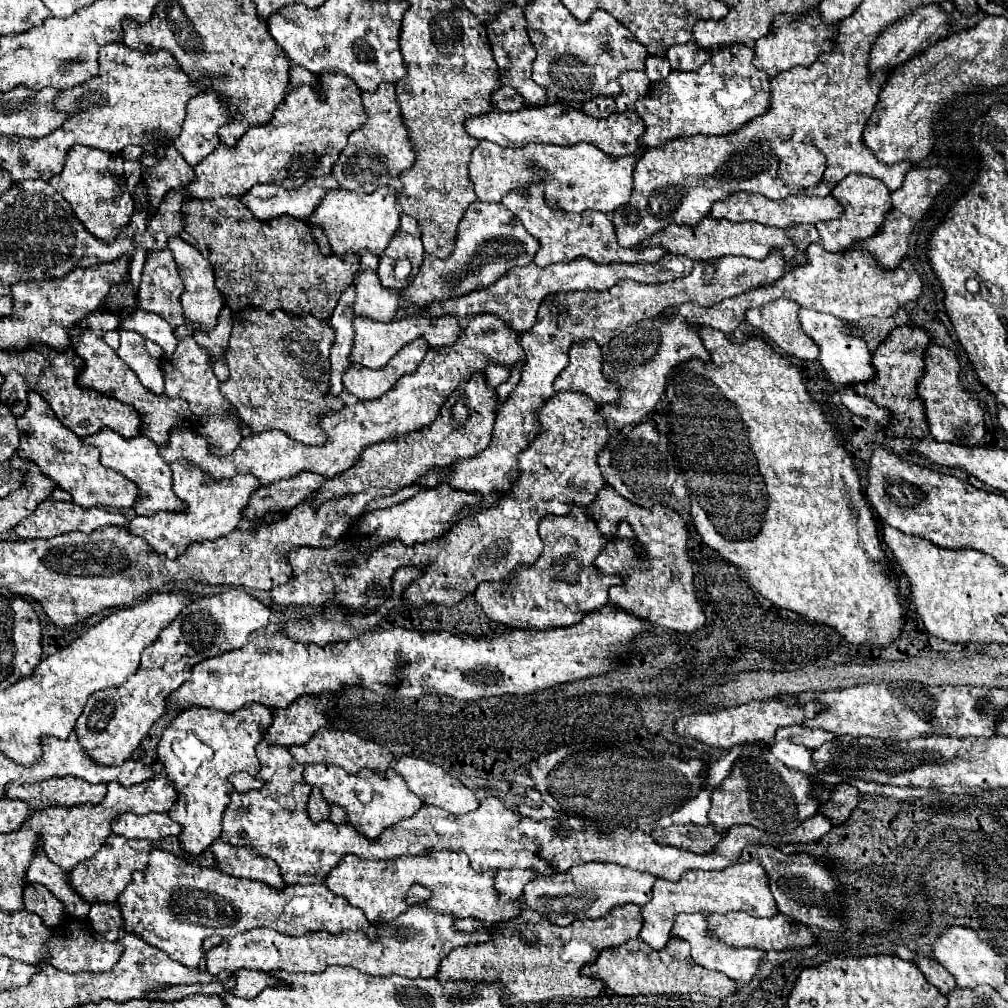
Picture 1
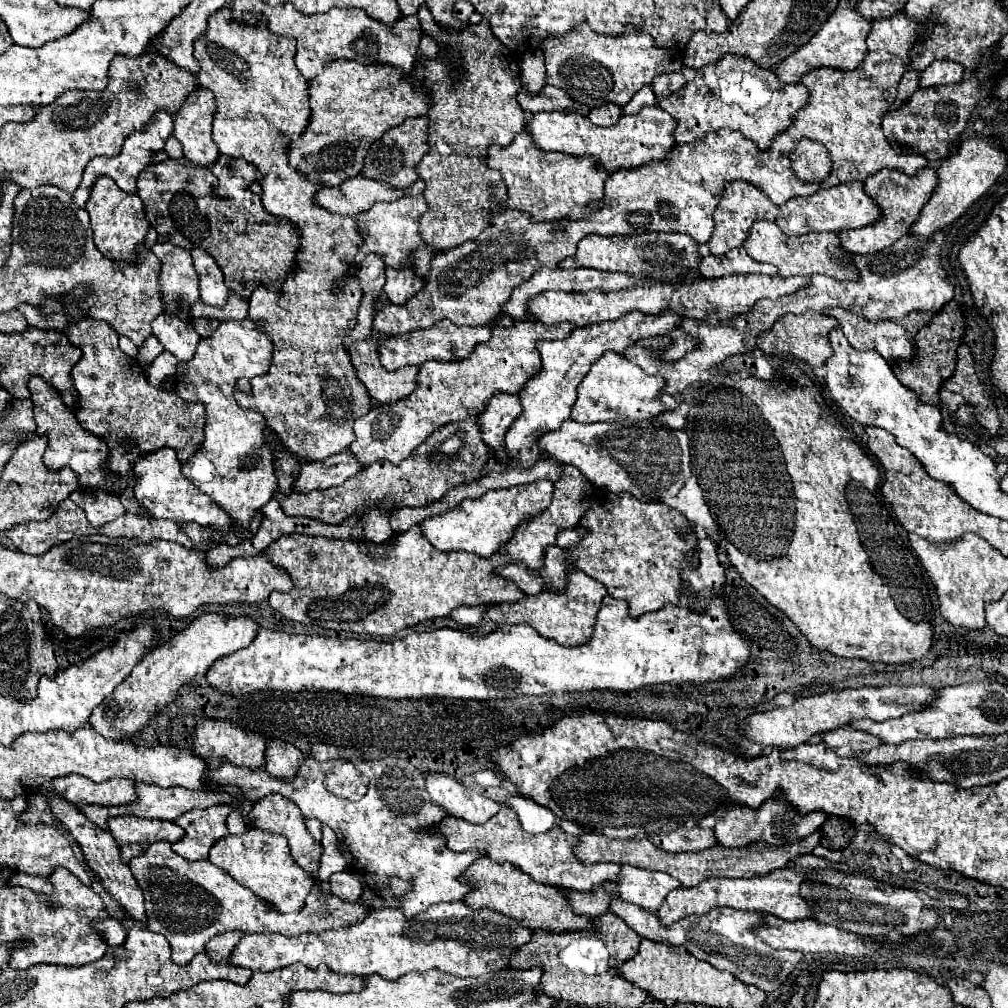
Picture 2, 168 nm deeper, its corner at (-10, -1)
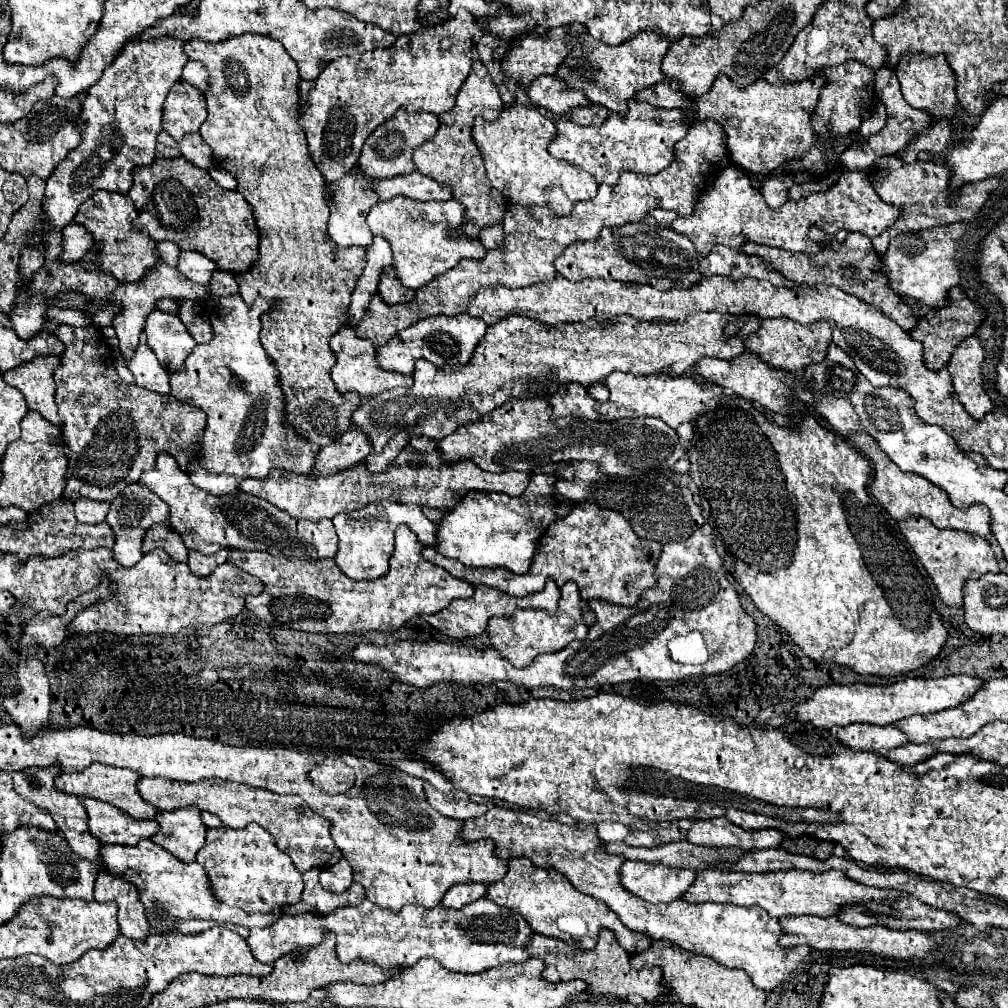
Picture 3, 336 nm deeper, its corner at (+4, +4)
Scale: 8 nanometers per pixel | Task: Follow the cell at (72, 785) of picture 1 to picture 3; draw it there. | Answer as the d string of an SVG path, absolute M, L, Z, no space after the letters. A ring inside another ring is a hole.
M90 764L88 768L84 768L82 772L62 772L58 778L56 778L56 788L60 792L66 792L66 794L76 794L78 798L96 798L96 800L102 800L102 802L108 802L120 810L124 810L126 814L130 814L132 818L154 818L160 810L156 810L152 804L148 804L140 792L138 792L138 780L142 776L138 772L132 772L128 768L114 768L114 766L106 766L106 764Z

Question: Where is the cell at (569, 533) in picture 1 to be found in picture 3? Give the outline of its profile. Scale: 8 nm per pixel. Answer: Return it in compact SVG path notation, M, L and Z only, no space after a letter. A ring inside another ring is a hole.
M574 582L562 586L562 598L556 614L548 614L544 610L516 610L510 618L492 618L488 622L488 634L492 646L498 650L502 658L506 658L512 666L524 668L530 666L538 654L552 654L560 648L566 648L572 640L584 640L588 628L582 622L580 608L580 592Z

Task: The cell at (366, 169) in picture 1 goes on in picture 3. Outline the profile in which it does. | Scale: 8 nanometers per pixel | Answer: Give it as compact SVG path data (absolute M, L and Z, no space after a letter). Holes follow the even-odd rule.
M414 112L402 118L390 118L384 124L380 124L380 128L376 128L360 154L358 164L372 176L372 178L394 178L400 174L410 174L412 170L416 170L414 162L412 162L412 150L418 148L420 144L424 144L428 138L432 138L438 130L438 116L430 114L430 112Z

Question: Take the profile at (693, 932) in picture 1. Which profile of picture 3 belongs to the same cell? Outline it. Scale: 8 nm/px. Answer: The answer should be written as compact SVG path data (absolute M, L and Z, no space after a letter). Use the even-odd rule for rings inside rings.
M494 806L486 814L466 820L462 836L468 842L478 838L492 838L496 844L496 856L504 860L524 856L530 858L536 866L556 868L572 882L576 890L606 902L608 908L616 912L622 924L630 930L648 934L654 940L670 940L672 944L678 944L694 954L712 956L728 968L746 970L752 978L752 984L760 990L774 990L792 972L796 972L800 962L804 962L814 952L814 948L808 946L782 948L778 944L782 936L780 922L776 918L770 918L768 912L758 906L742 908L716 902L688 904L684 900L672 904L648 904L640 900L638 896L630 894L620 882L620 868L626 858L604 852L602 840L596 832L596 824L590 824L590 828L582 828L578 824L568 826L556 820L540 820L538 816L524 810Z

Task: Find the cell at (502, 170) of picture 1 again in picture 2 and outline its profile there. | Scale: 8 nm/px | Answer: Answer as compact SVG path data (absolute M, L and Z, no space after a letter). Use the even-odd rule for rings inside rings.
M520 131L508 147L490 145L488 167L502 173L506 183L506 209L526 211L532 221L558 223L562 219L582 219L588 205L604 199L604 181L610 177L602 165L594 165L590 157L574 157L566 153L538 151L532 137Z

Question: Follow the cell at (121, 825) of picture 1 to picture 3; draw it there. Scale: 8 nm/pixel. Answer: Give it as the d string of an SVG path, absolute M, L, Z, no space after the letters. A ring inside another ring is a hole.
M84 798L84 808L88 814L88 830L102 844L128 844L150 838L158 824L156 820L136 820L126 812L120 812L112 804L104 804L94 798Z

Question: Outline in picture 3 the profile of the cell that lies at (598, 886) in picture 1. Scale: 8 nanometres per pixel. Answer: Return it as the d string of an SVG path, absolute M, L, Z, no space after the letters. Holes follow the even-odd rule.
M628 860L622 866L622 884L634 896L658 904L658 902L674 902L684 896L684 892L692 886L696 872L688 868L668 868L660 862L632 862Z

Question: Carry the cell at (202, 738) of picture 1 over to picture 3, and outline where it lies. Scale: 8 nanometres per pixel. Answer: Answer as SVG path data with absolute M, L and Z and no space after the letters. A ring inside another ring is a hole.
M188 806L172 812L160 812L154 818L160 830L152 836L154 844L166 848L180 862L192 862L204 846L206 826L200 820L200 810Z

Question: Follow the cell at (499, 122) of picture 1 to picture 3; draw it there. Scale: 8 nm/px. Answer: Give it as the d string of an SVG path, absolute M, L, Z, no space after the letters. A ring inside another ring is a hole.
M630 100L628 116L610 114L602 126L578 126L570 120L558 120L558 136L548 146L554 158L570 160L578 168L590 172L598 184L616 186L620 172L658 174L674 162L674 144L684 138L690 124L694 122L692 112L684 110L662 110L650 104Z

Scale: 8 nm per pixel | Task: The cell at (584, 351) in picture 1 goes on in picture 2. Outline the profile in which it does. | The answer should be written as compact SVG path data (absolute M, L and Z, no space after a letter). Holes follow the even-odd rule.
M606 351L592 367L590 371L586 373L586 377L582 379L582 383L578 385L578 399L572 407L572 419L578 421L578 423L598 423L598 421L644 421L644 419L650 419L650 417L656 417L664 411L672 411L676 409L680 403L682 403L682 397L672 397L672 395L662 395L660 389L662 389L664 381L662 377L658 375L646 375L638 365L630 363L628 359L624 359L622 355L614 353L614 351Z

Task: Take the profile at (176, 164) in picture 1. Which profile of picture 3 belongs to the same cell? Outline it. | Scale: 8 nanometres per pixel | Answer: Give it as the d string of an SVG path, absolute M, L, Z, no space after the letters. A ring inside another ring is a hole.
M170 158L170 160L154 160L150 166L140 166L134 172L134 184L126 194L138 212L138 228L146 232L152 240L162 242L170 240L180 246L180 250L194 250L218 264L220 270L228 272L246 272L258 258L258 228L254 224L252 206L240 196L240 192L224 190L214 180L210 180L208 172L194 166L186 158Z

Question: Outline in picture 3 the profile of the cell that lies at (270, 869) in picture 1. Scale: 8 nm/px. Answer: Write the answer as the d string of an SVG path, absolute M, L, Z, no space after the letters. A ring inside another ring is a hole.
M226 824L210 828L196 862L206 870L214 898L224 904L238 906L248 914L268 914L284 904L296 904L304 888L302 874L296 870L292 860L276 848L272 836L258 824L248 824L238 830Z

